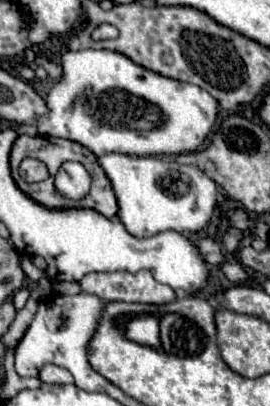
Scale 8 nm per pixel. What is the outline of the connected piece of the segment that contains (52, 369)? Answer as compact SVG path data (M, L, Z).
M43 365L39 369L39 379L43 383L53 383L53 385L63 385L63 383L73 383L73 375L59 365Z

